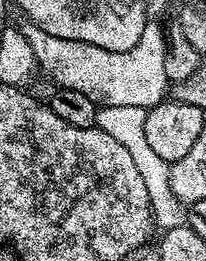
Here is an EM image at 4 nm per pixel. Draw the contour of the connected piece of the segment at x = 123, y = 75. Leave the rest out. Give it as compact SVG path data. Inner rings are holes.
M28 21L20 28L31 44L38 68L45 70L57 87L75 89L102 107L139 105L148 109L162 102L170 90L165 62L165 27L160 22L146 22L139 41L126 51L99 49L99 45L51 37L51 33L43 33L43 29Z

